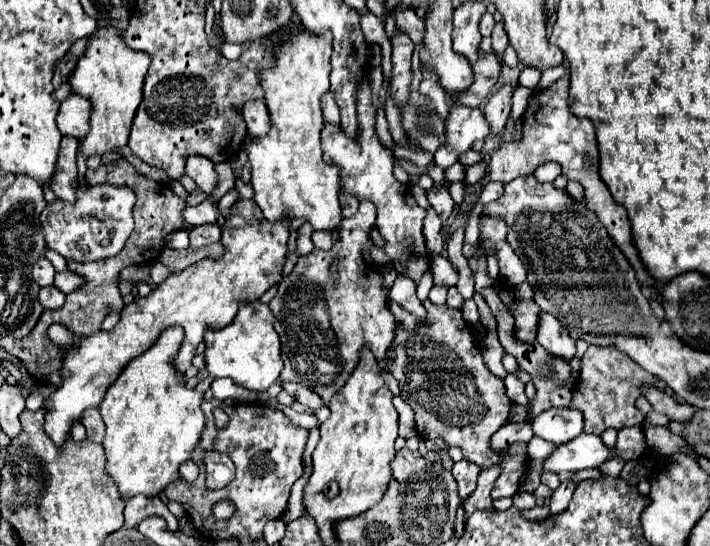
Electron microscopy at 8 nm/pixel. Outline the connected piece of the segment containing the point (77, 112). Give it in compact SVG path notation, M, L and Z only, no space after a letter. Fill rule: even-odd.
M70 95L68 99L62 101L60 111L56 115L58 129L64 135L72 135L72 137L82 139L88 133L90 111L92 111L92 105L88 103L88 99L80 97L80 95Z

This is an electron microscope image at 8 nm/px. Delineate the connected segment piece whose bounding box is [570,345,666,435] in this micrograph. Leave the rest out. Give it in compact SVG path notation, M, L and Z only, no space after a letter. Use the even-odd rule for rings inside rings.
M590 345L588 351L582 355L578 379L580 381L574 389L574 399L570 407L584 413L584 433L596 435L602 435L608 427L620 431L630 425L640 425L644 421L644 415L634 407L634 401L640 397L642 385L658 385L662 391L666 389L664 381L648 375L640 365L636 365L628 355L620 353L614 345Z

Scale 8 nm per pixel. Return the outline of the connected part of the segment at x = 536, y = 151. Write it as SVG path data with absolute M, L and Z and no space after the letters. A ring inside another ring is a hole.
M562 77L542 91L532 91L532 97L528 99L526 111L522 115L524 139L520 143L514 143L514 141L502 143L502 147L498 147L490 155L490 161L488 161L490 181L498 181L498 183L506 185L516 177L534 173L542 163L554 161L554 163L562 165L562 175L566 179L572 179L572 181L578 181L584 185L584 189L586 189L584 201L586 201L588 209L598 215L602 225L608 229L610 237L616 241L616 245L622 249L622 253L632 263L638 281L644 283L648 279L648 273L640 263L636 247L632 245L626 209L620 207L618 203L614 203L608 187L604 185L604 181L598 175L598 143L596 143L594 125L588 119L578 119L570 113L570 109L568 109L568 87L570 87L570 79Z

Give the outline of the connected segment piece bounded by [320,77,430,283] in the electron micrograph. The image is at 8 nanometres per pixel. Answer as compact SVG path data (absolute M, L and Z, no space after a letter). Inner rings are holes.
M362 77L360 85L356 85L356 111L359 123L359 133L356 133L356 137L348 137L340 127L324 123L324 133L320 135L324 153L340 167L342 185L346 187L346 191L350 195L356 195L358 199L370 199L376 205L378 209L376 225L380 235L386 239L384 251L388 253L388 257L392 257L392 261L406 265L406 271L402 275L418 283L422 275L430 271L428 251L422 235L422 221L426 211L416 205L408 185L398 183L392 175L394 155L388 147L380 143L376 135L376 107L372 103L372 85L368 77Z

